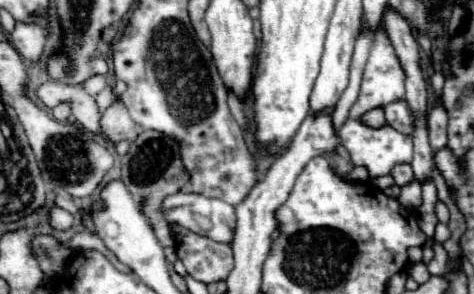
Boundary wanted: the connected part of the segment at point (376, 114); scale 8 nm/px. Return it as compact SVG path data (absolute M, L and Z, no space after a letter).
M372 108L368 112L364 112L360 116L360 122L364 122L364 126L372 126L372 128L380 128L386 126L386 118L384 118L384 110L382 108Z

